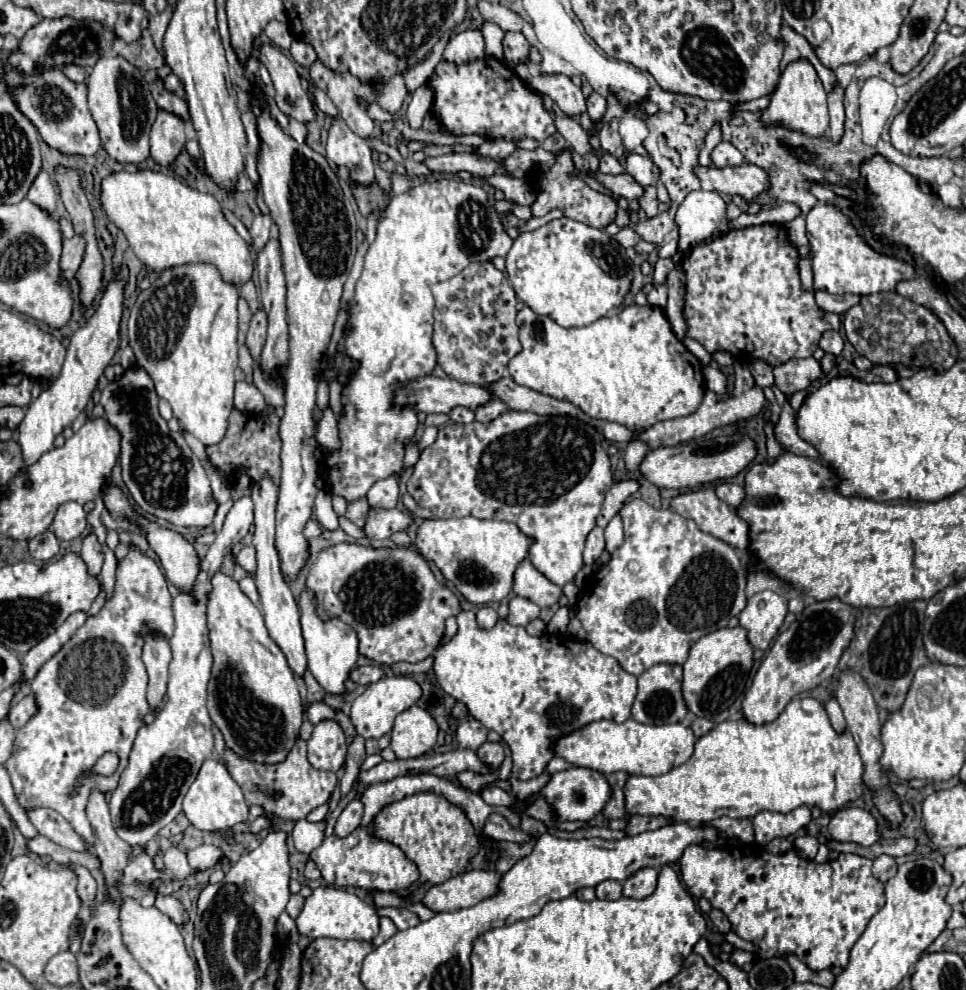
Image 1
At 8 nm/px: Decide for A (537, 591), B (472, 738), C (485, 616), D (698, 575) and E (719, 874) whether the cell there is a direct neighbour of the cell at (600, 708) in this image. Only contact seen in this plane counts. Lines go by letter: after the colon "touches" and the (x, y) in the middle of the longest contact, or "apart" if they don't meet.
A: apart
B: touches (480, 722)
C: touches (480, 627)
D: touches (611, 657)
E: apart

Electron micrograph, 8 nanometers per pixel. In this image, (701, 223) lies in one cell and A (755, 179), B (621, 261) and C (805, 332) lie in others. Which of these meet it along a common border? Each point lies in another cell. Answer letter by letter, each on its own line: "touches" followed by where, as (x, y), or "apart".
A: touches (719, 192)
B: apart
C: touches (701, 243)

